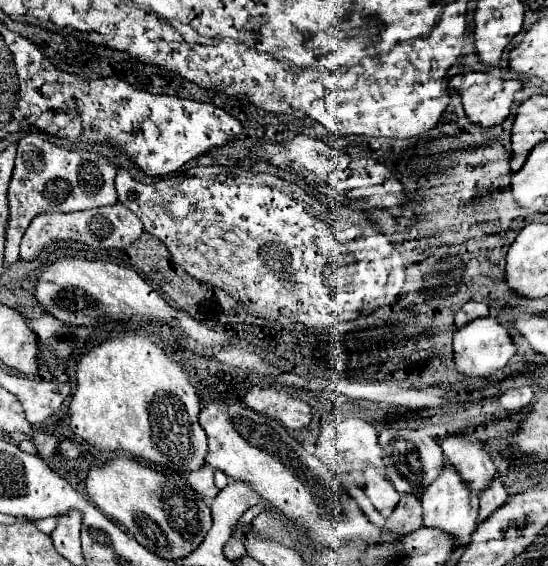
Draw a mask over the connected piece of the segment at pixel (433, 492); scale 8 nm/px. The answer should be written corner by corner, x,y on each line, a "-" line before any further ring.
444,464
440,470
440,476
422,490
420,494
422,508
424,508
424,526
440,528
452,536
456,536
462,542
456,542
462,550
470,542
470,534
478,524
478,494
470,488
468,482
460,478
460,474
450,466

